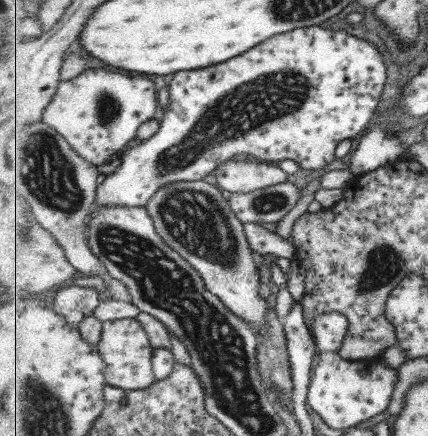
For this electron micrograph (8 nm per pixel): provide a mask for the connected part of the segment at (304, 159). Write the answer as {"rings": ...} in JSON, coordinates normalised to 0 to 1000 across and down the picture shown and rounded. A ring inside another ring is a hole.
{"rings":[[[736,57],[664,73],[661,78],[640,83],[636,89],[621,92],[612,101],[603,101],[586,117],[577,117],[570,126],[551,128],[523,144],[512,144],[484,156],[467,156],[449,163],[411,165],[395,193],[395,234],[388,250],[374,257],[374,291],[353,319],[334,323],[325,335],[313,335],[299,351],[292,351],[283,367],[283,385],[276,394],[255,401],[248,413],[227,431],[227,456],[217,482],[208,495],[215,498],[222,482],[236,477],[269,477],[269,472],[287,472],[287,477],[339,477],[348,468],[348,459],[390,427],[414,417],[451,417],[470,415],[505,392],[516,376],[535,365],[563,358],[563,353],[582,353],[610,367],[612,372],[650,372],[652,367],[687,367],[701,388],[713,390],[720,399],[748,399],[752,388],[773,376],[783,367],[783,344],[787,330],[797,330],[801,321],[827,321],[853,298],[853,289],[862,284],[862,275],[876,261],[876,248],[890,234],[895,206],[900,206],[900,188],[904,188],[904,156],[900,156],[900,133],[886,119],[879,101],[857,96],[857,92],[834,87],[806,69],[771,69],[755,60]]]}

